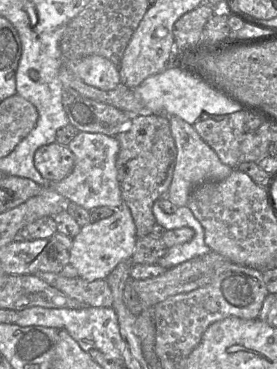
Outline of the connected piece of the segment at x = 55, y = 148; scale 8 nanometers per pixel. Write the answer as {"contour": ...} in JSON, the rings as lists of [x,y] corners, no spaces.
{"contour":[[[54,142],[36,150],[34,165],[47,182],[60,181],[72,172],[74,154],[68,146]]]}

